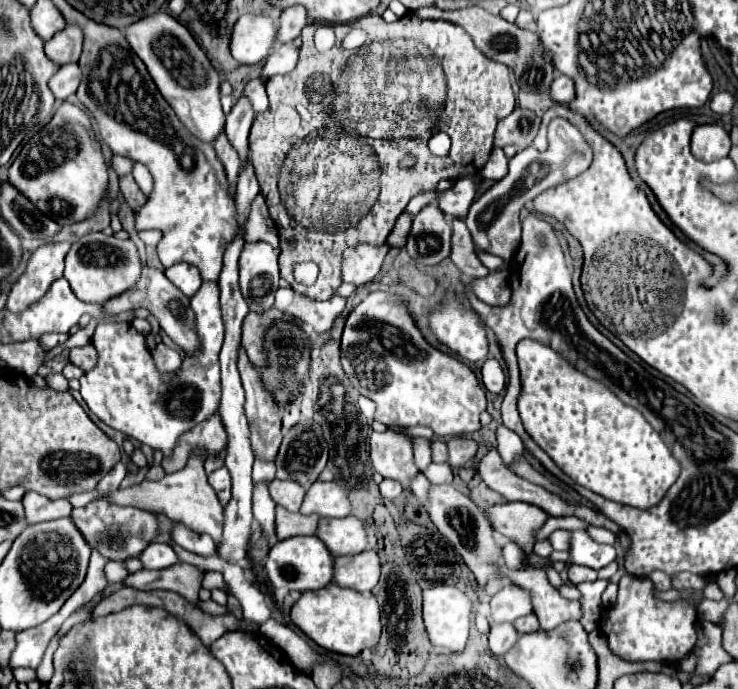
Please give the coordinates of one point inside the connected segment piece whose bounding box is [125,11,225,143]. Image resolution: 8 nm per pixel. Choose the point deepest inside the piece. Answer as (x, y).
(184, 76)

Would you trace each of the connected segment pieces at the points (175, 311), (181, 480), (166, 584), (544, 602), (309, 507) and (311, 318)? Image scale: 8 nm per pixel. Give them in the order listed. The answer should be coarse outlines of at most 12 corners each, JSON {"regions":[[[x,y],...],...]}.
{"regions":[[[159,269],[103,305],[107,315],[145,307],[187,355],[199,351],[195,313]],[[203,449],[157,483],[111,493],[117,505],[165,513],[219,543],[223,507]],[[177,563],[125,579],[141,591],[165,589],[197,603],[205,571]],[[543,569],[511,571],[515,585],[533,597],[541,629],[577,621],[581,607],[557,593]],[[315,481],[301,515],[347,517],[351,505],[333,481]],[[291,287],[275,293],[275,307],[325,333],[343,313],[347,299],[315,301]]]}

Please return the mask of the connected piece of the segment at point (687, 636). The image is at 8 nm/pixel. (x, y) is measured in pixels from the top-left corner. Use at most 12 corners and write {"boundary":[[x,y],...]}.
{"boundary":[[649,577],[619,581],[601,613],[623,661],[677,663],[697,643],[693,603],[665,603]]}

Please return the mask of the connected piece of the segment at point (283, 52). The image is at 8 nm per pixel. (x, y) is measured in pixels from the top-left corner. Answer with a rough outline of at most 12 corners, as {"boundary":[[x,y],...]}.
{"boundary":[[281,45],[267,57],[263,79],[289,73],[297,65],[299,49]]}

